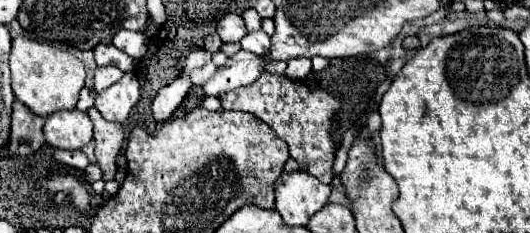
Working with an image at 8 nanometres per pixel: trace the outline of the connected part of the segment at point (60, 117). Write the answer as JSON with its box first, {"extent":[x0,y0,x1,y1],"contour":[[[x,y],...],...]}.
{"extent":[44,108,92,150],"contour":[[[78,108],[58,110],[46,118],[44,138],[54,148],[76,150],[92,140],[92,122]]]}

